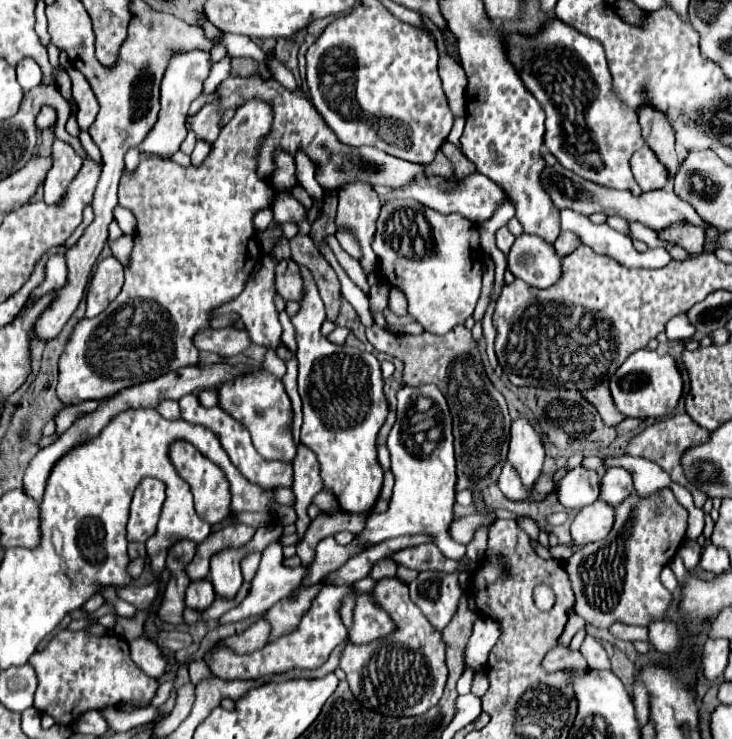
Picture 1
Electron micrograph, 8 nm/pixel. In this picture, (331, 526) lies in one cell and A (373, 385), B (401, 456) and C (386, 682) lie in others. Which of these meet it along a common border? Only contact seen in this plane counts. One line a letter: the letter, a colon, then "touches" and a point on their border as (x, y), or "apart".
A: touches (353, 513)
B: touches (363, 527)
C: apart

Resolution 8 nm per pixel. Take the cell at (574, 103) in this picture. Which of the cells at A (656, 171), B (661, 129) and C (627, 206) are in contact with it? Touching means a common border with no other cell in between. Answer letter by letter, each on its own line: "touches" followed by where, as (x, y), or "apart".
A: touches (631, 169)
B: touches (640, 127)
C: touches (598, 182)

